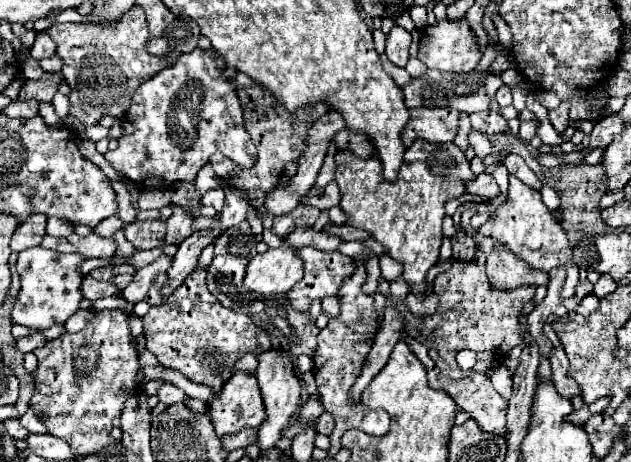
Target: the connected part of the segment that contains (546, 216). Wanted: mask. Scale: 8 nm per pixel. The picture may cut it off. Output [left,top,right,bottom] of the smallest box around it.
[480,175,580,299]

